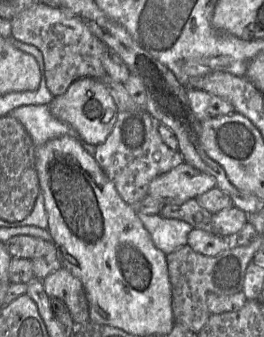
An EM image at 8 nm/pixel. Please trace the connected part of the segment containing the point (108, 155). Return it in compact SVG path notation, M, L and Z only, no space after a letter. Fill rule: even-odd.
M144 108L119 112L110 135L96 146L93 154L121 198L133 207L147 195L149 184L156 176L184 162L178 150L164 144L158 132L159 125Z

